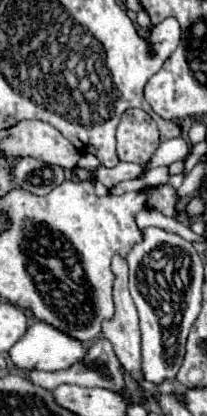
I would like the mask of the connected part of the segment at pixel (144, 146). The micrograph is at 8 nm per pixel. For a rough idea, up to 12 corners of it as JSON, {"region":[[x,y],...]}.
{"region":[[124,112],[116,138],[122,162],[146,164],[160,144],[156,122]]}

